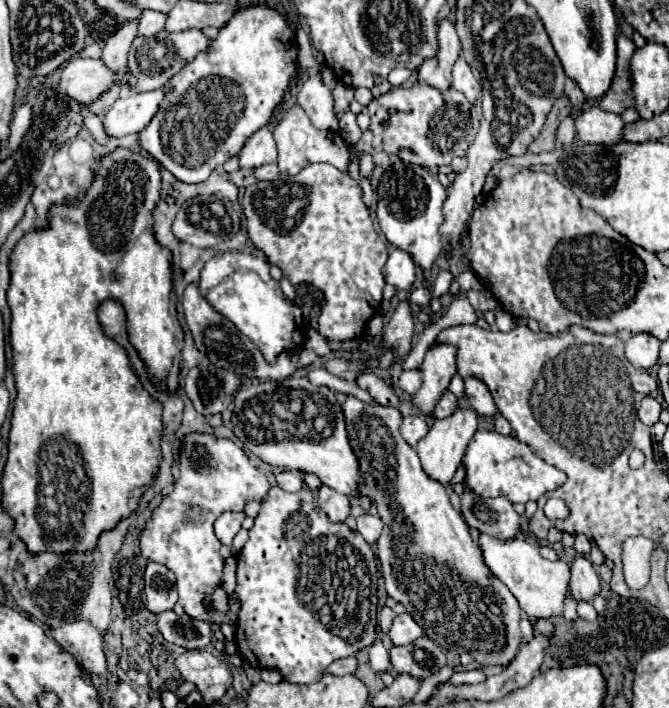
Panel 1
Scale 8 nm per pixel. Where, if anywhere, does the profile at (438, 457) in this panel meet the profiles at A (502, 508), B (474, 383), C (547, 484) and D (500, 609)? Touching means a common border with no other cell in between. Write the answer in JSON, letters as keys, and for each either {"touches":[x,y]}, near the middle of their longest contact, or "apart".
{"A":"apart","B":{"touches":[476,411]},"C":{"touches":[468,444]},"D":{"touches":[425,470]}}

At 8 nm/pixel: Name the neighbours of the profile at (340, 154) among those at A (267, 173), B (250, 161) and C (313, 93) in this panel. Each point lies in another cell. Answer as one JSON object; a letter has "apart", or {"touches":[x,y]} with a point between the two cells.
{"A":{"touches":[278,170]},"B":{"touches":[275,144]},"C":{"touches":[311,121]}}

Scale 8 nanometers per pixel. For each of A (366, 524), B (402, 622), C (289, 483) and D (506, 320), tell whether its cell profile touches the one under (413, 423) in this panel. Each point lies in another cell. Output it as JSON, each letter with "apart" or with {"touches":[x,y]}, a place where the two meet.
{"A":"apart","B":"apart","C":"apart","D":"apart"}

